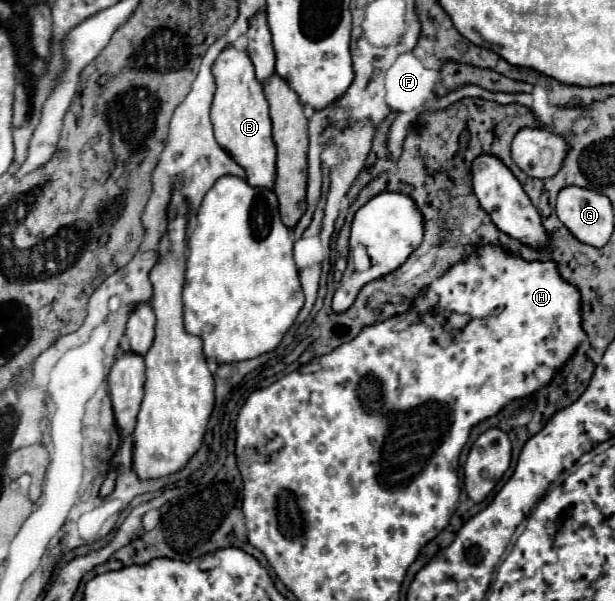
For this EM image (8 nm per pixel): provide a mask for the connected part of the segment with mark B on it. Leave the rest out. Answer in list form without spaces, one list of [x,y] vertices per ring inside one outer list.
[[[226,45],[212,65],[216,79],[216,93],[212,103],[212,125],[218,145],[246,171],[246,179],[252,187],[274,187],[274,143],[272,123],[268,115],[268,103],[262,91],[262,83],[256,79],[254,65],[246,51]]]

